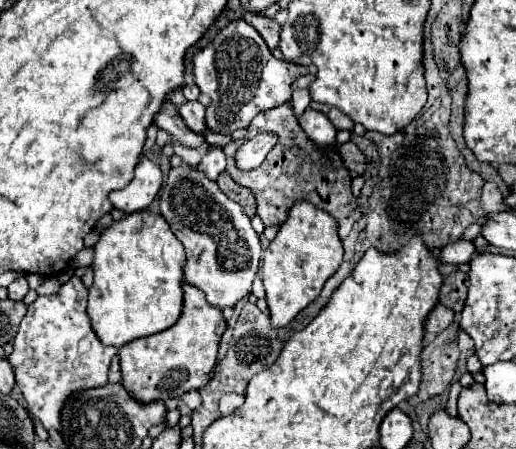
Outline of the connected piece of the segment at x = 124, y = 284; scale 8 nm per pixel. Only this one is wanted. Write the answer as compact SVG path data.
M148 209L130 213L120 221L114 221L100 233L98 243L94 245L94 283L88 289L88 317L94 333L104 345L122 347L128 341L160 333L162 329L172 327L182 311L182 267L184 267L184 247L170 231L166 219L160 213Z

